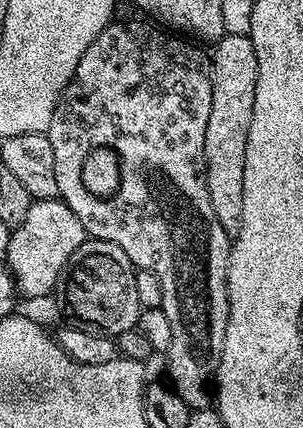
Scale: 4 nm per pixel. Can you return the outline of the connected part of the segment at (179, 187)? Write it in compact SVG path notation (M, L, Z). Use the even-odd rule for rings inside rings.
M121 20L110 22L97 35L95 42L83 50L83 58L79 58L79 66L75 66L75 74L69 80L68 86L57 99L55 114L51 118L48 138L51 151L55 154L55 178L59 182L59 197L65 201L67 207L73 211L75 218L83 222L86 233L94 240L115 242L125 251L127 258L131 258L134 268L151 270L159 278L163 286L163 302L161 309L171 321L171 346L167 353L169 359L169 376L173 388L187 402L191 410L208 408L215 400L215 377L217 367L223 354L223 342L227 334L227 318L229 317L229 295L227 294L227 266L229 265L229 250L231 238L219 226L219 218L215 218L215 210L211 210L211 194L207 194L207 178L205 177L205 139L207 138L207 118L211 118L211 63L210 57L205 56L196 48L196 43L166 30L153 22L141 20ZM89 156L117 156L117 189L106 196L100 196L89 189Z

